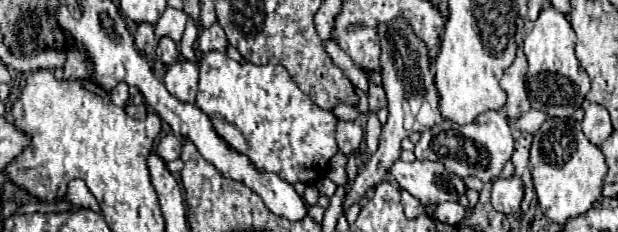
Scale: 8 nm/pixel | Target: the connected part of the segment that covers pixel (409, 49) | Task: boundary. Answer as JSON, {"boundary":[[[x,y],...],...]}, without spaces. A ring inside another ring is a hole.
{"boundary":[[[396,18],[388,24],[382,24],[378,28],[378,38],[380,38],[380,76],[382,76],[382,86],[386,92],[388,100],[388,122],[382,126],[378,150],[366,164],[366,168],[356,176],[356,180],[350,186],[350,192],[344,198],[344,214],[352,206],[352,202],[362,200],[362,196],[374,188],[378,182],[384,180],[388,174],[388,168],[400,158],[400,142],[408,138],[412,132],[424,132],[426,128],[432,128],[434,124],[440,124],[444,116],[440,114],[438,102],[438,88],[434,84],[434,74],[430,70],[430,56],[428,56],[428,46],[424,44],[422,38],[418,38],[408,24],[406,18]]]}

